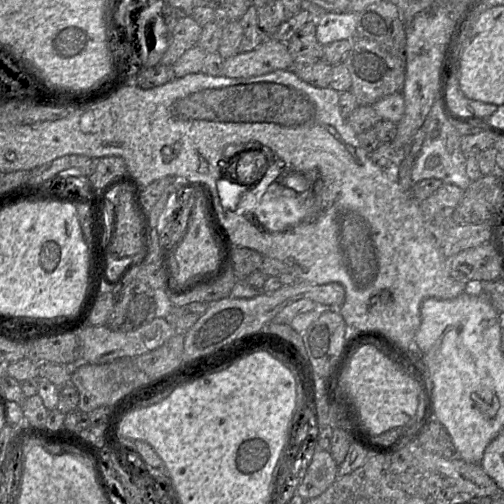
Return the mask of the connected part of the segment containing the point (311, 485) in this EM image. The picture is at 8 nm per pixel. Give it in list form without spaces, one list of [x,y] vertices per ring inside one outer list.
[[[329,450],[315,451],[297,494],[304,500],[318,497],[338,478],[338,465]]]

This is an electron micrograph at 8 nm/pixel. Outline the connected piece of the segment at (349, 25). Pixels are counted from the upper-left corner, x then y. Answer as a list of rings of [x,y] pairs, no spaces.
[[[352,11],[326,12],[313,18],[318,42],[325,46],[338,40],[352,39],[357,33],[358,14]]]

